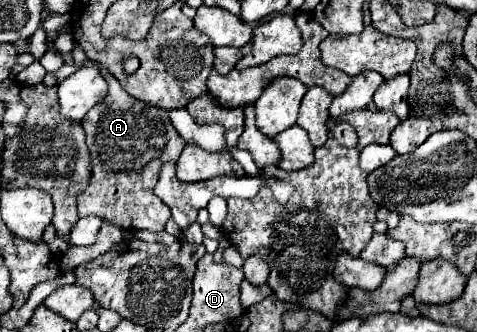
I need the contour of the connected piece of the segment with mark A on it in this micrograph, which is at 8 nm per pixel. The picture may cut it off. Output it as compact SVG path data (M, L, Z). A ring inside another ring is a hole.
M96 62L94 66L98 66L104 80L108 82L108 94L82 118L92 172L88 186L76 196L78 216L96 214L122 226L124 230L164 230L164 224L170 218L170 210L154 196L154 186L158 182L160 168L166 162L176 164L186 142L172 126L168 110L132 98L102 64ZM132 216L136 218L132 220Z

